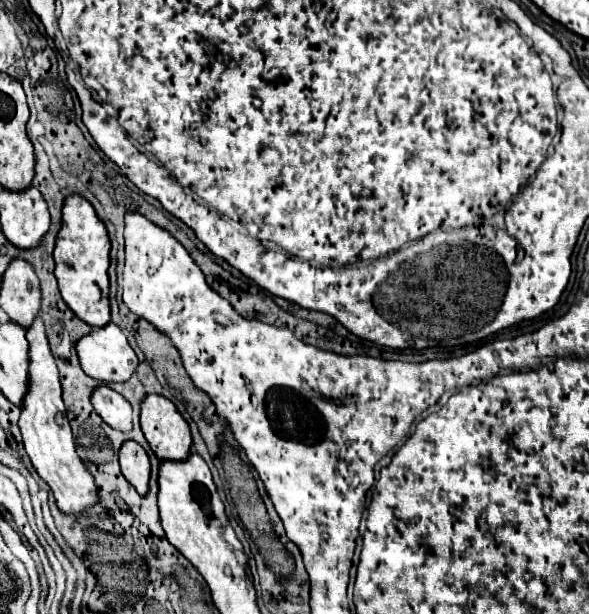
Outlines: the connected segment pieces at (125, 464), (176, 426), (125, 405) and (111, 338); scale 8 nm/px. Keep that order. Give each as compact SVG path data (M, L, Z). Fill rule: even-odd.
M126 441L122 445L120 467L128 483L138 491L138 495L144 497L148 493L148 481L150 481L150 459L136 441Z
M146 395L140 411L142 431L160 461L186 461L192 453L192 435L176 405L162 395Z
M98 387L92 395L92 405L100 417L118 431L132 431L132 405L116 391L108 387Z
M108 323L106 327L100 327L100 329L94 329L88 337L82 337L76 345L76 351L78 351L80 365L82 365L84 373L88 377L104 381L104 383L110 383L110 381L124 383L138 369L138 357L134 353L134 349L128 345L128 339L120 331L120 327L114 325L114 323Z

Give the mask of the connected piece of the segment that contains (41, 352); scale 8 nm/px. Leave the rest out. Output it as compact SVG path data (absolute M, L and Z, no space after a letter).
M38 317L26 331L30 343L30 391L24 399L24 409L20 415L20 431L24 439L24 449L36 469L36 473L48 483L56 497L56 505L64 515L82 515L100 501L98 487L92 473L84 467L76 453L70 423L66 419L66 407L62 403L62 387L58 379L58 369L54 357L48 349L48 339L44 333L44 323Z

